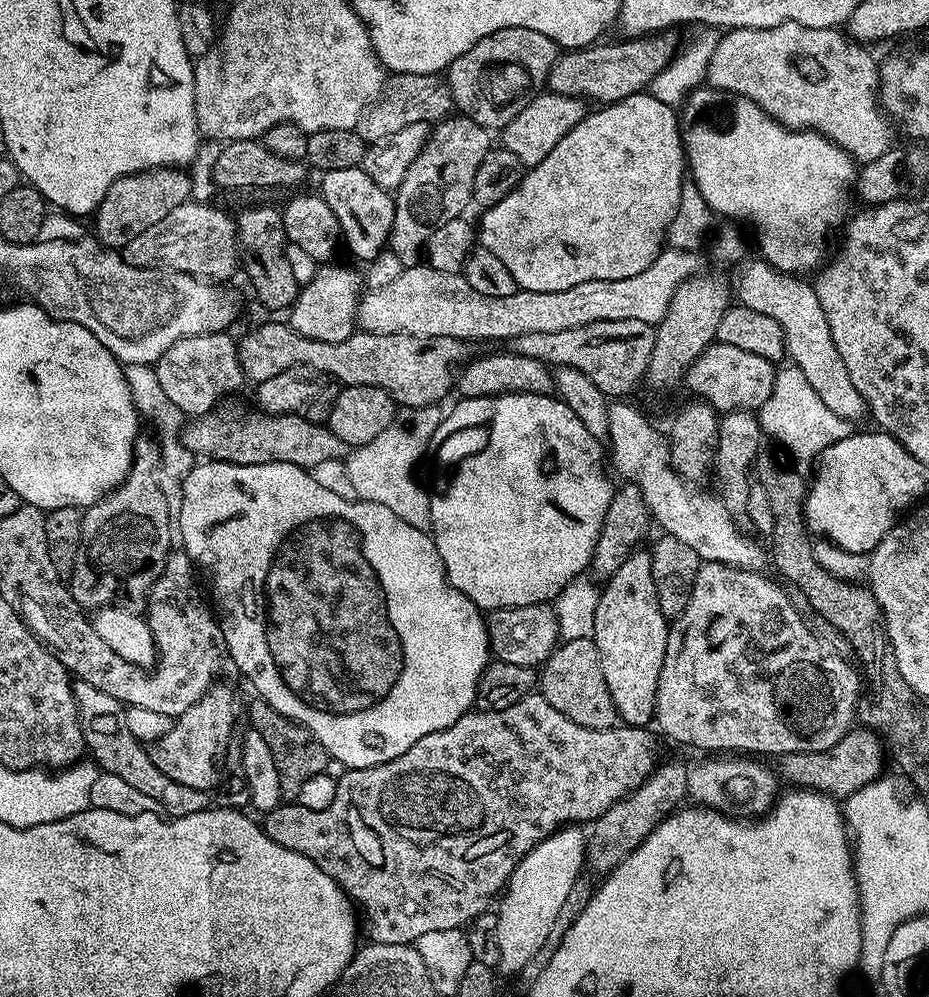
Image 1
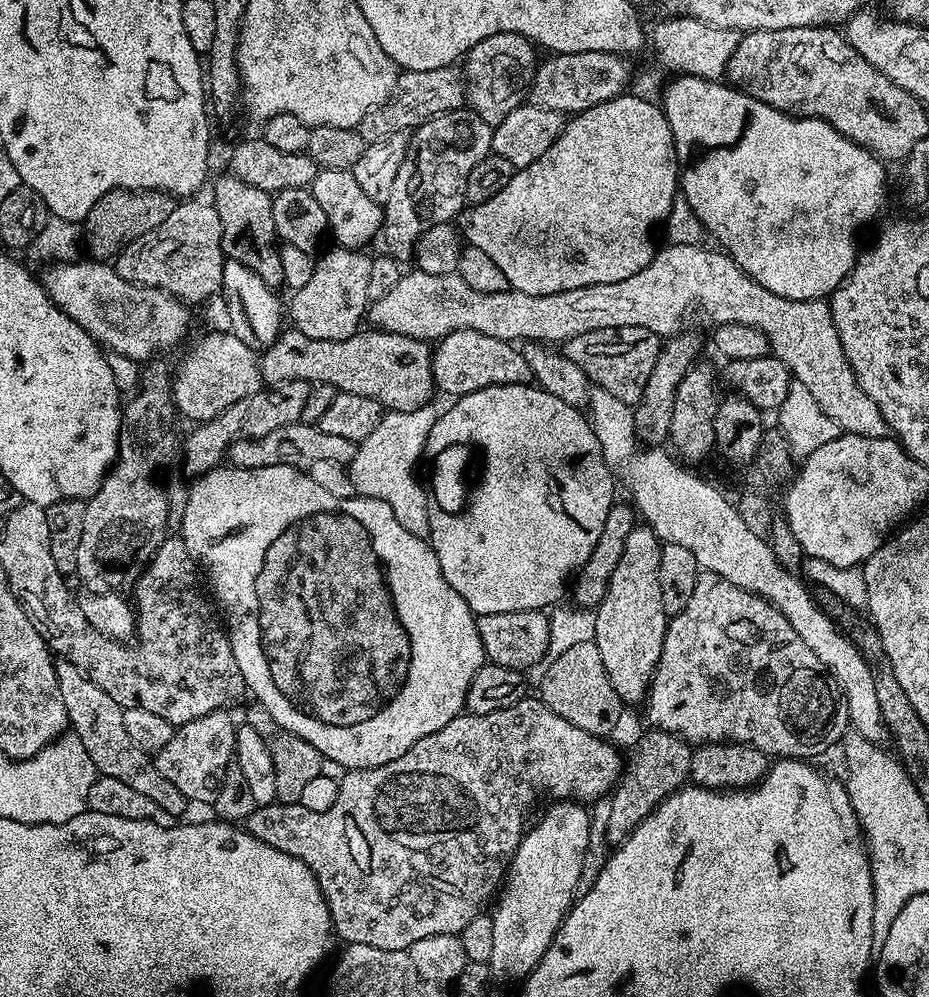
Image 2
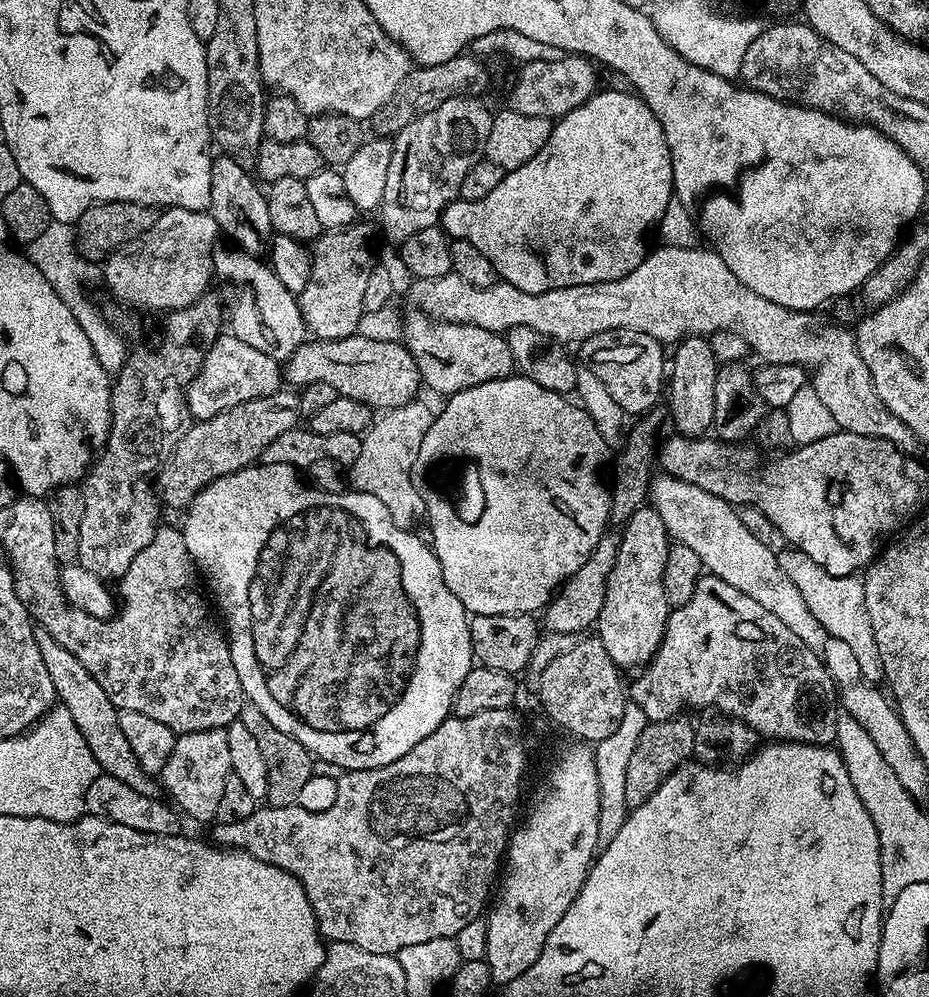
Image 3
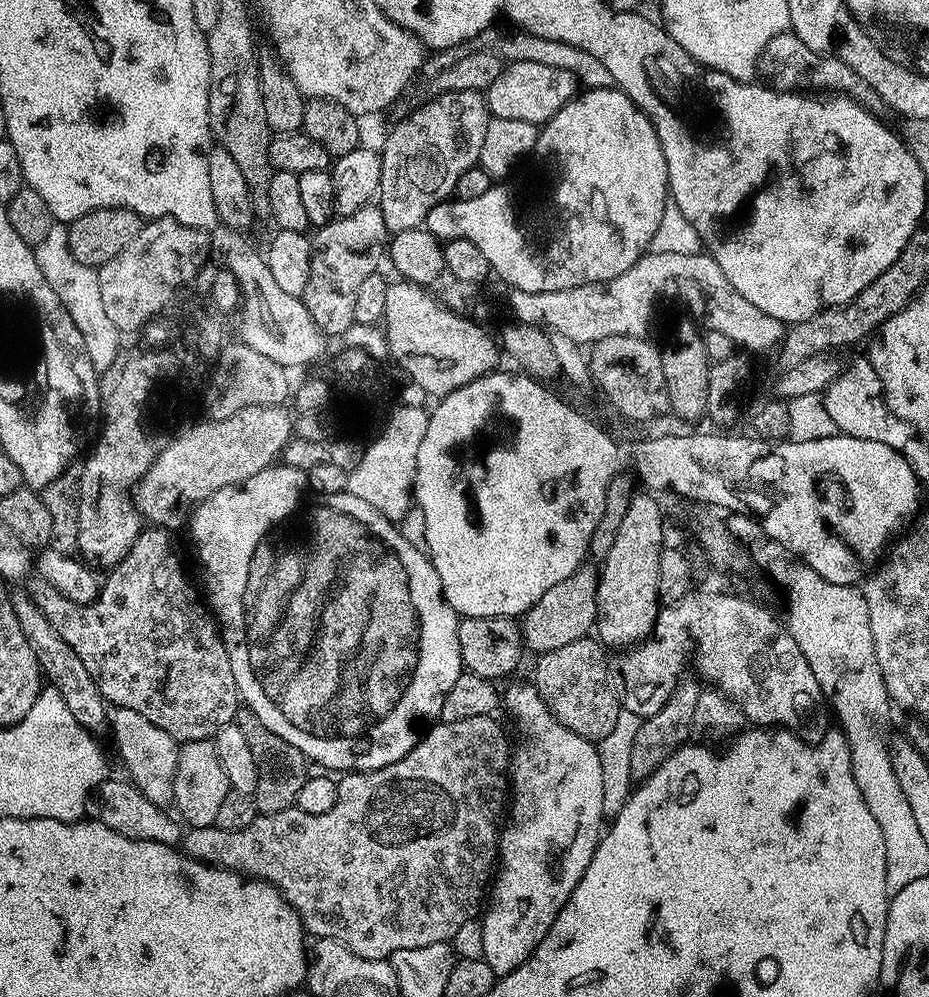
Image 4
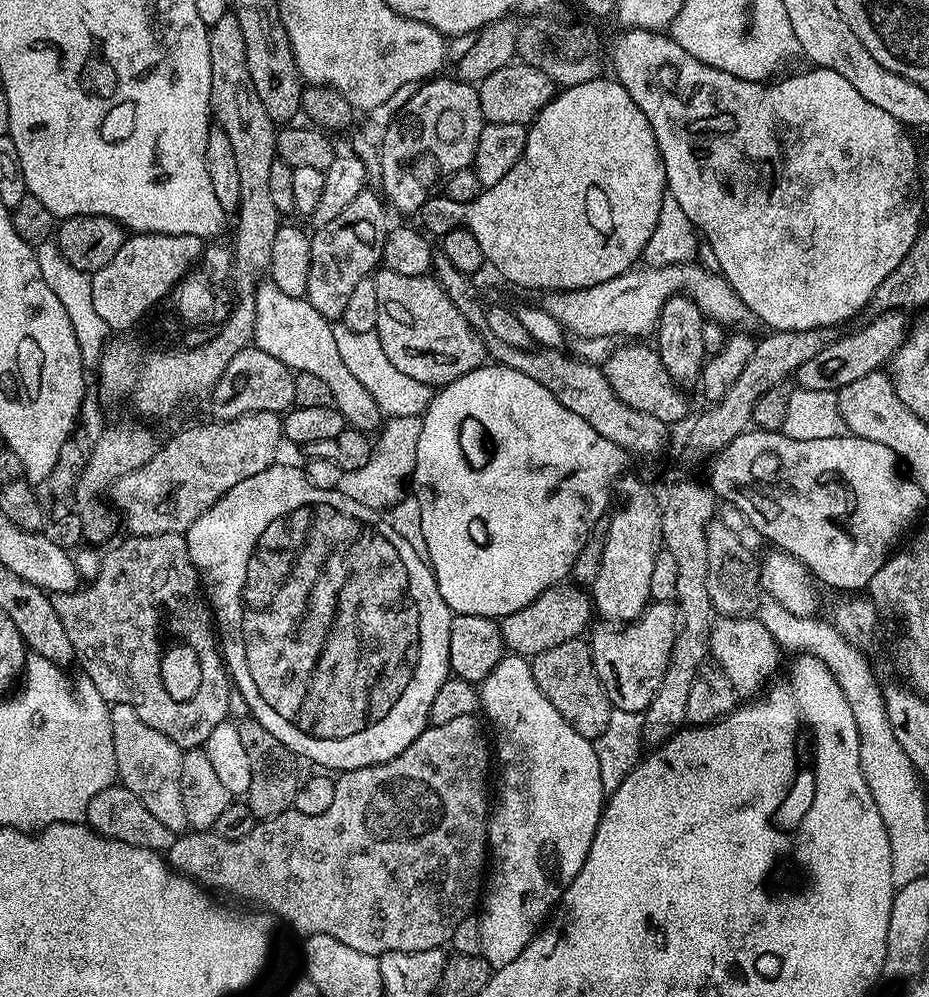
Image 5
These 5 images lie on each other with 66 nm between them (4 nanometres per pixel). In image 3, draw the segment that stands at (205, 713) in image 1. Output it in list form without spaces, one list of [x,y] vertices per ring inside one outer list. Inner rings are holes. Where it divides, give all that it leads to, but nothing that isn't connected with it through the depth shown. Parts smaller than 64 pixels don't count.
[[[211,728],[177,735],[174,750],[170,750],[170,758],[166,758],[166,766],[162,766],[158,780],[163,791],[172,795],[171,803],[185,817],[188,815],[192,820],[212,822],[216,819],[226,778],[231,774],[230,746],[226,743],[226,731],[223,728]]]

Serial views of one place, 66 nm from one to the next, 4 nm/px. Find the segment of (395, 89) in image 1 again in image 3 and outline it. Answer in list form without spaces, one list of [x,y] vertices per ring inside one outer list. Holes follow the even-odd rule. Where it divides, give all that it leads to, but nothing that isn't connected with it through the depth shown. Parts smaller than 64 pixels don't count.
[[[461,54],[441,64],[413,67],[406,74],[406,78],[402,78],[398,90],[390,94],[390,102],[386,102],[386,106],[382,106],[373,114],[370,121],[370,127],[376,131],[373,133],[380,138],[392,138],[407,124],[414,122],[414,118],[442,106],[442,102],[450,98],[455,96],[483,97],[485,95],[483,92],[488,88],[488,72],[484,69],[483,62],[485,62],[483,59],[475,55]]]

